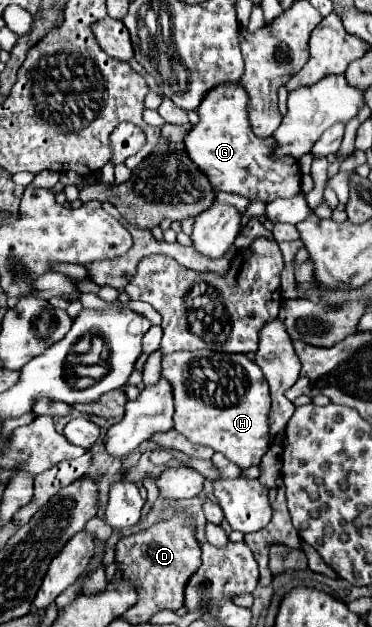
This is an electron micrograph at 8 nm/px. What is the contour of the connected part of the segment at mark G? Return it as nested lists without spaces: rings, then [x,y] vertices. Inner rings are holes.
[[[228,82],[216,86],[216,90],[208,90],[196,112],[200,120],[184,136],[184,146],[188,158],[208,176],[214,190],[236,192],[248,200],[262,202],[292,198],[300,192],[302,172],[298,162],[294,158],[272,158],[276,140],[272,136],[260,138],[252,134],[252,124],[248,122],[248,94],[240,82]]]

